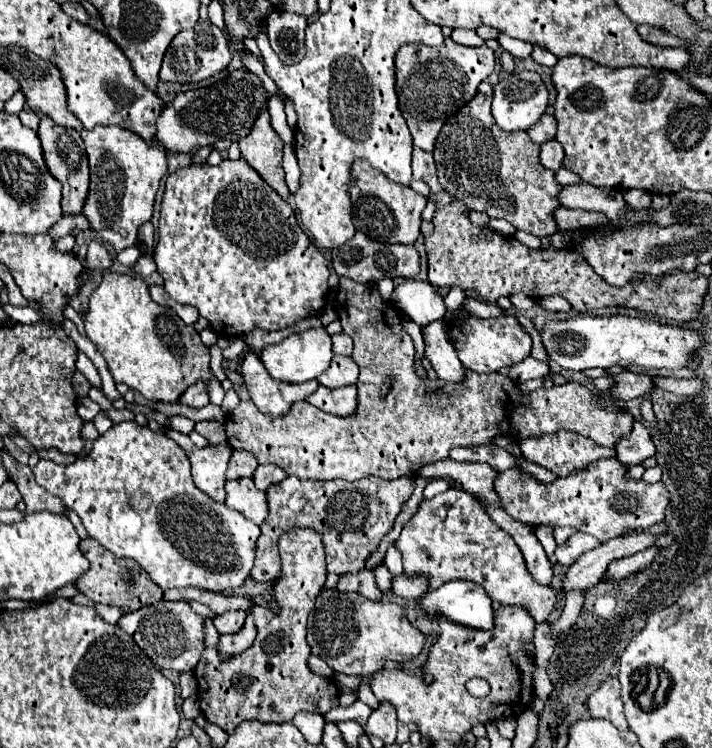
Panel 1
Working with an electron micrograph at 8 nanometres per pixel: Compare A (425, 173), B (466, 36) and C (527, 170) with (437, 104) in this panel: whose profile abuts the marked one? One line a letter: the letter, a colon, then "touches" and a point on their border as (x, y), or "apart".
A: touches (423, 149)
B: touches (464, 45)
C: touches (448, 117)

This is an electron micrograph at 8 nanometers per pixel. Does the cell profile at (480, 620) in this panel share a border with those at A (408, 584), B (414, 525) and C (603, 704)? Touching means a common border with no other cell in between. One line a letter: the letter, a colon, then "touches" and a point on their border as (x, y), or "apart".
A: touches (422, 597)
B: touches (468, 580)
C: apart

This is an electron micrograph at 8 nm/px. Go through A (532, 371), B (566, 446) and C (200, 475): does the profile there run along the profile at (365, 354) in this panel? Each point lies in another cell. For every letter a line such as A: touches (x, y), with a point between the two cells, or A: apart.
A: touches (512, 380)
B: touches (570, 432)
C: touches (229, 444)

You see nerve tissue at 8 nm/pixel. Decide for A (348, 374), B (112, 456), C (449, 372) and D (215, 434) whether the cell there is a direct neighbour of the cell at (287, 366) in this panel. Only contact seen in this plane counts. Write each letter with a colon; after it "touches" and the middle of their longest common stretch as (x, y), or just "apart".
A: touches (326, 368)
B: apart
C: apart
D: apart

